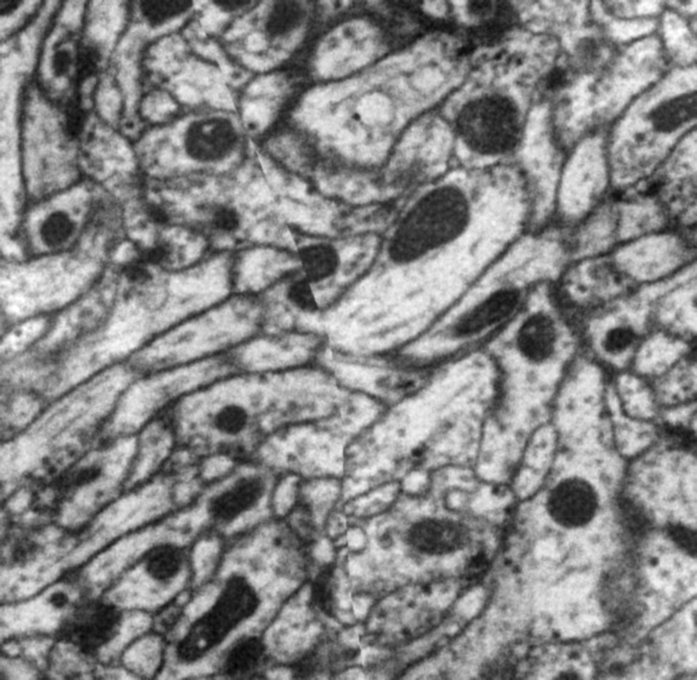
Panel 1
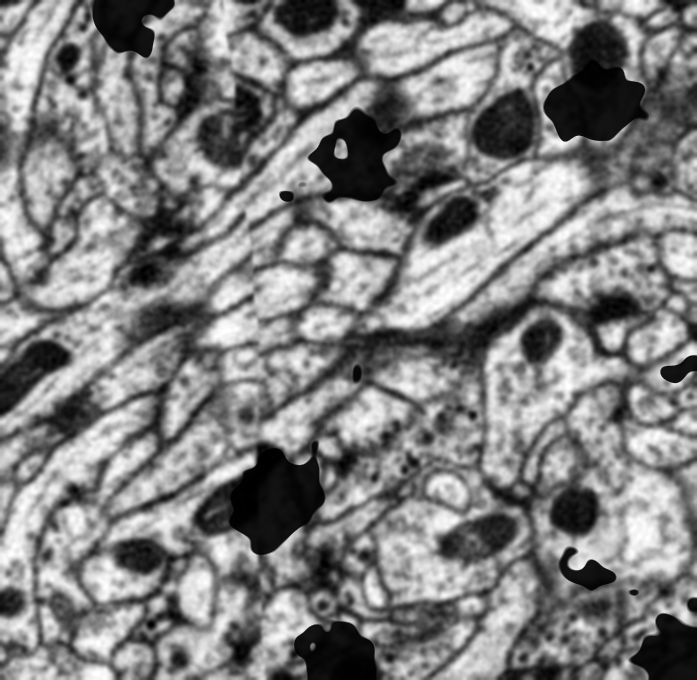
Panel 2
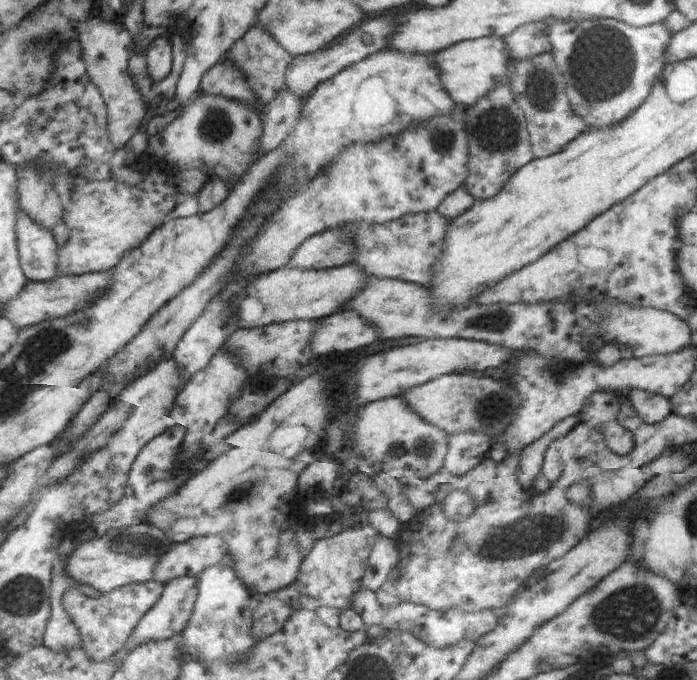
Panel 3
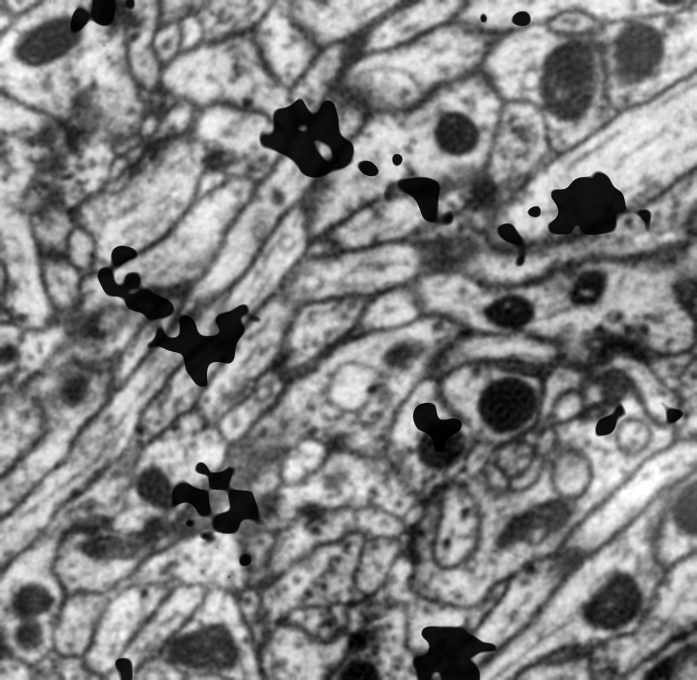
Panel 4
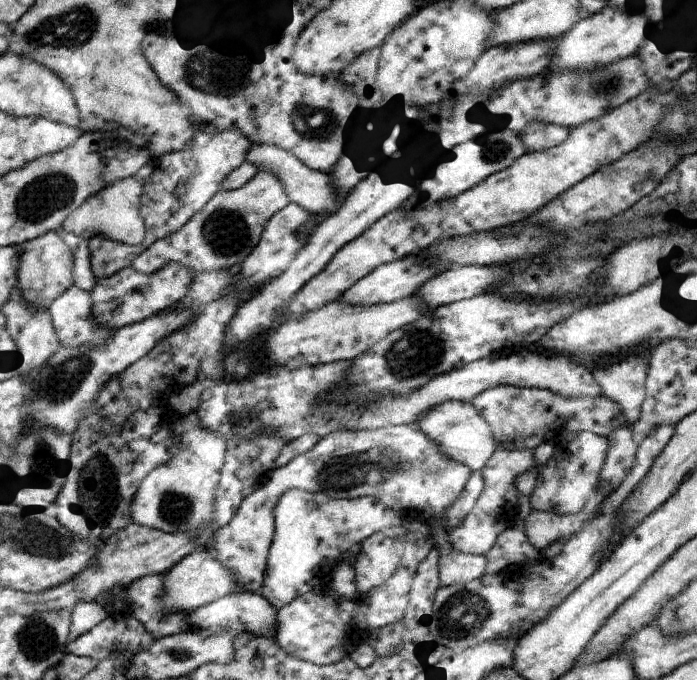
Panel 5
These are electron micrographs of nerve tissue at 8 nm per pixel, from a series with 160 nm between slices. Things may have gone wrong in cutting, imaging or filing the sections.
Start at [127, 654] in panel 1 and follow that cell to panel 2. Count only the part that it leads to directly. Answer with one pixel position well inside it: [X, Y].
[135, 662]

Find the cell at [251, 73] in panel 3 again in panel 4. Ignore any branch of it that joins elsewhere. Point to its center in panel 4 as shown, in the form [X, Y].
[289, 51]

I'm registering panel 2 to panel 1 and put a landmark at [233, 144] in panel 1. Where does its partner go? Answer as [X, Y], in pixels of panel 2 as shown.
[241, 113]

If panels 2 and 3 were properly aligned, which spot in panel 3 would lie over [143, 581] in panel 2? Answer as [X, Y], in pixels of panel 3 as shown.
[156, 568]

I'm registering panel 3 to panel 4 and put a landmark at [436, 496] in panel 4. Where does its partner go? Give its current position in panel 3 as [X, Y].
[447, 500]

